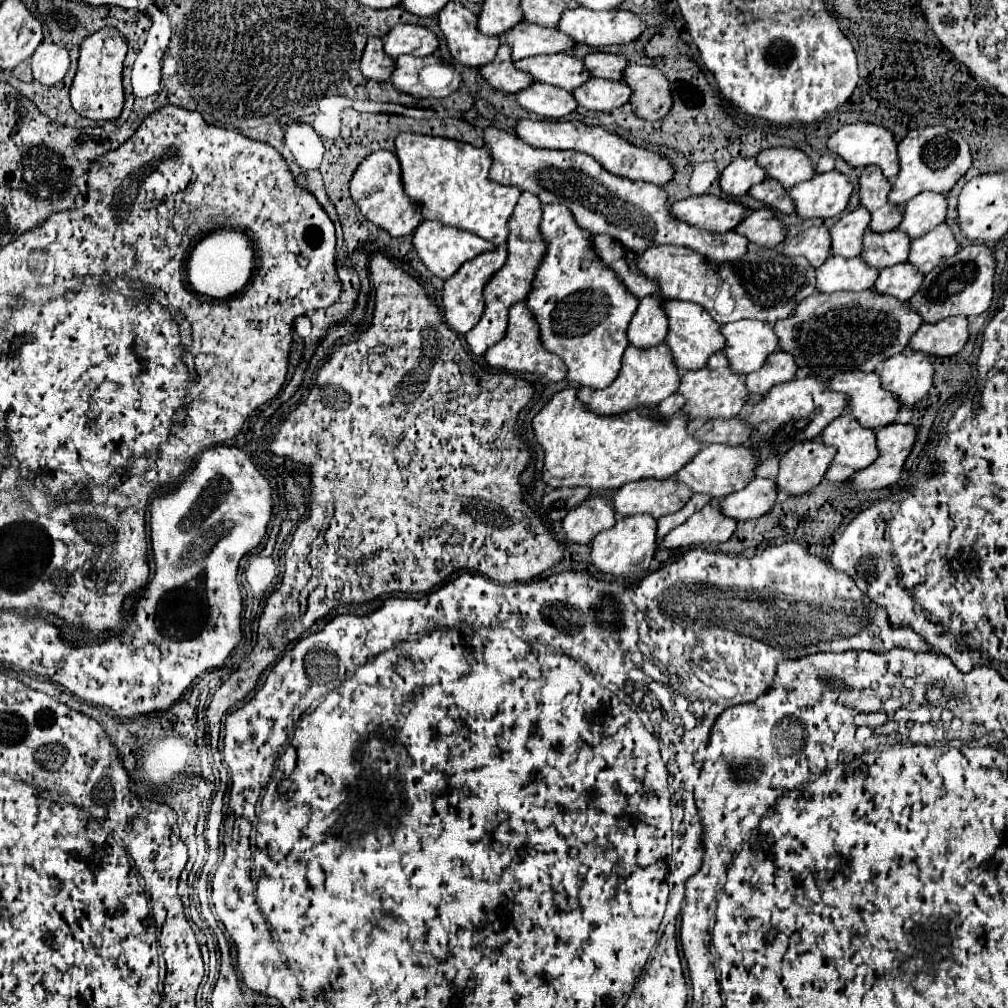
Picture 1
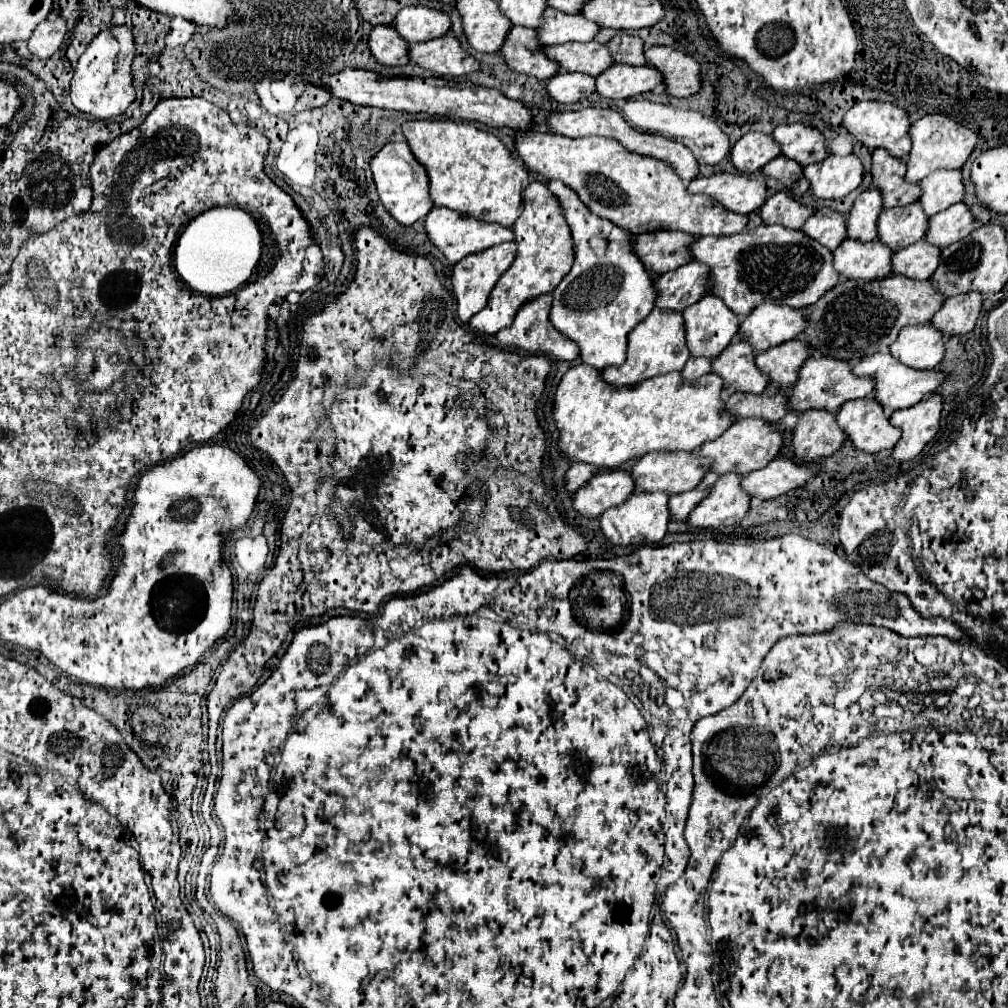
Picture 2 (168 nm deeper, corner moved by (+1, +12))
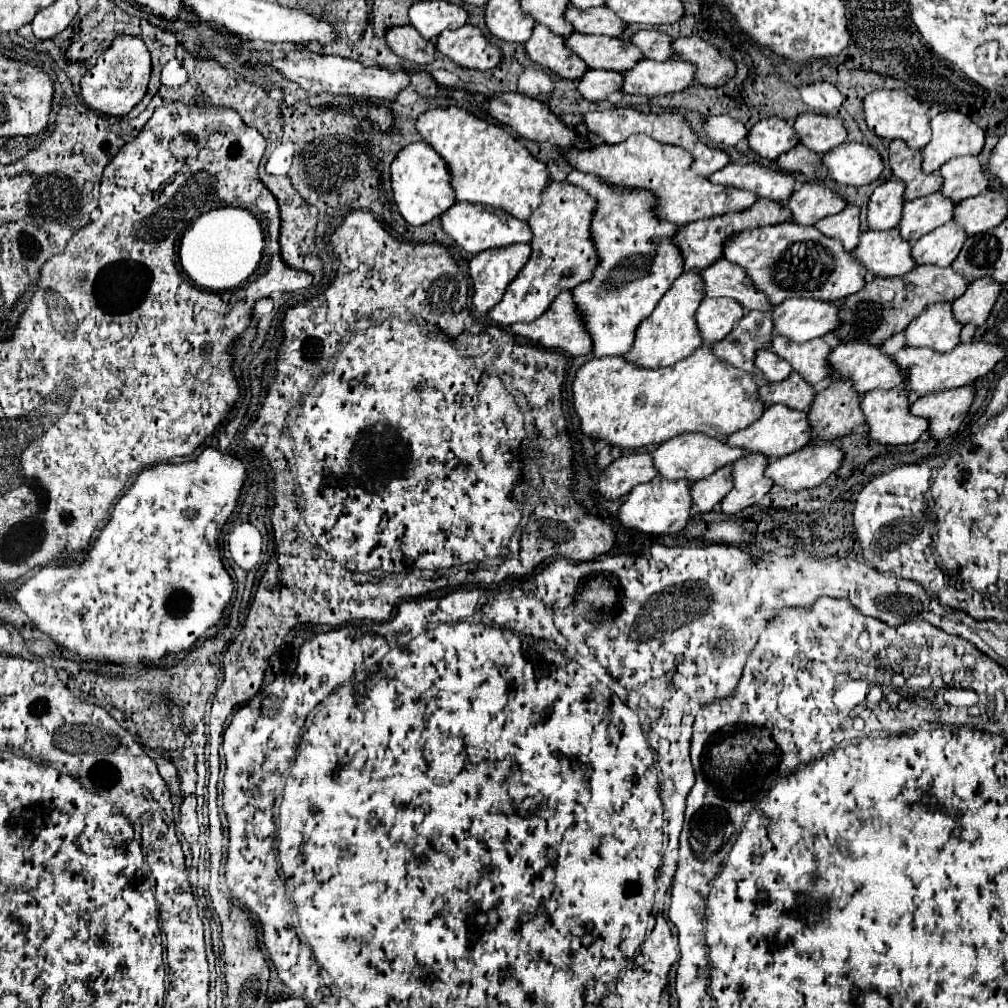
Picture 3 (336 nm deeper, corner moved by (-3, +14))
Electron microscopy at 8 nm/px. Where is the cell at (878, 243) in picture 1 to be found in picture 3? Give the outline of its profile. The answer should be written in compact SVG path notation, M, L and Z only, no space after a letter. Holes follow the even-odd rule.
M940 192L906 202L902 220L898 224L902 240L916 242L924 234L946 224L948 220L952 220L952 208L954 204L948 198L940 196Z

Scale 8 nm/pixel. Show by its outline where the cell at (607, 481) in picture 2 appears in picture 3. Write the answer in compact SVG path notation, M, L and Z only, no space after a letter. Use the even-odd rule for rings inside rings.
M628 454L614 460L598 478L598 492L604 500L620 500L638 484L654 480L658 474L650 454Z

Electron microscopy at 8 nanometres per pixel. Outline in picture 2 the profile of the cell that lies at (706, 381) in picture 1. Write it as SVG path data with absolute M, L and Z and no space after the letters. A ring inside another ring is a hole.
M732 342L718 358L714 358L712 372L722 376L728 386L736 386L740 392L760 394L768 386L768 374L758 370L754 362L756 354L748 342Z

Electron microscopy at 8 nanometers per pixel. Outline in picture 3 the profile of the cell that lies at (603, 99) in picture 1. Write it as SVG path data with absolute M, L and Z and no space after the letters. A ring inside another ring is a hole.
M640 60L634 68L624 72L624 94L644 94L644 96L664 96L670 92L680 92L690 86L694 78L694 66L684 60Z

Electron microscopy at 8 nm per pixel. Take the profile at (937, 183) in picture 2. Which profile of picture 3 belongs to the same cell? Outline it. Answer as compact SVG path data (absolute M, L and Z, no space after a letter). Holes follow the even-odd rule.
M976 156L948 160L940 168L940 176L944 178L944 184L940 188L942 196L950 198L954 204L970 196L978 196L988 186L988 176L984 174Z

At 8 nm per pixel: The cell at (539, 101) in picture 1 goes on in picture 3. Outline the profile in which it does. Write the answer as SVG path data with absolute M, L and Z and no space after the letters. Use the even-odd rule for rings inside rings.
M586 70L578 82L578 92L586 100L604 100L610 92L622 88L622 74L614 70Z

